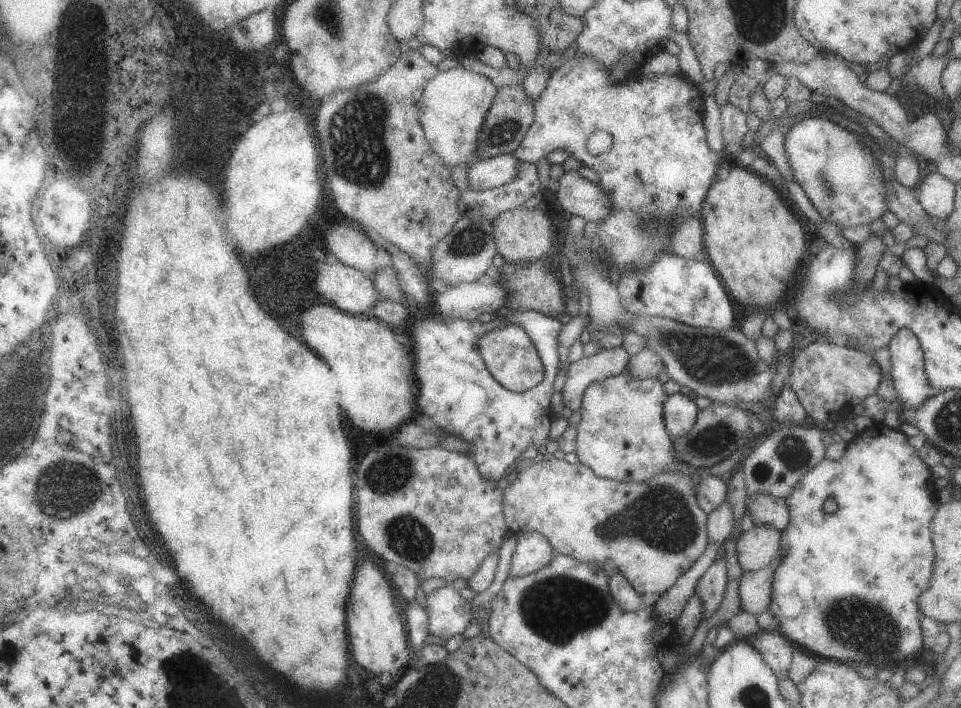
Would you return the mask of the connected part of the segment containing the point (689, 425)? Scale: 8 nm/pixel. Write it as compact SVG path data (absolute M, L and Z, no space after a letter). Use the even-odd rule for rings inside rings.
M678 393L669 396L663 412L666 430L672 438L680 439L694 427L699 409L692 397Z

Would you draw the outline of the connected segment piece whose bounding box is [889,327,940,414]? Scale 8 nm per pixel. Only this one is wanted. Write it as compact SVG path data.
M901 327L892 334L889 342L889 350L892 358L892 380L898 400L902 404L902 409L898 412L901 414L906 410L918 410L930 396L934 396L934 394L940 392L938 388L930 386L930 383L926 380L923 352L918 337L909 328Z

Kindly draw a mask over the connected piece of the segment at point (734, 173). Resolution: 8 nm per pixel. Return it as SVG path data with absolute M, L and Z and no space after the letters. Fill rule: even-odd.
M747 165L734 166L717 177L708 189L698 218L703 228L708 262L721 278L730 296L740 304L756 304L758 308L774 306L782 300L786 284L804 254L804 228L792 210L784 204L780 190Z

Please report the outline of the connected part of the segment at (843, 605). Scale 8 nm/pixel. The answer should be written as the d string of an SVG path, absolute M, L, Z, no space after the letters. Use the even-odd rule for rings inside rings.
M873 423L868 430L856 432L855 436L847 443L845 452L839 460L824 458L810 472L806 472L800 482L794 486L790 496L785 501L789 508L790 522L782 530L780 536L780 551L774 560L774 582L770 592L770 606L768 610L780 622L782 636L791 641L794 646L801 647L807 652L822 658L834 658L845 663L868 662L878 666L894 666L914 662L919 659L920 653L928 642L924 639L920 628L920 608L916 606L918 596L926 590L926 584L932 578L932 534L930 534L930 520L938 508L937 491L933 489L933 475L931 467L924 464L919 452L912 447L905 433L898 428L892 428L882 423ZM832 498L838 504L836 512L827 513L823 509L825 501Z

